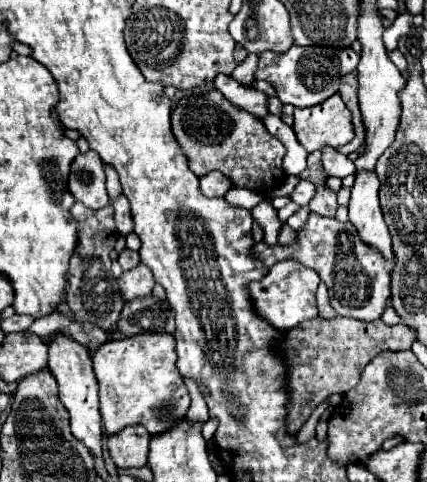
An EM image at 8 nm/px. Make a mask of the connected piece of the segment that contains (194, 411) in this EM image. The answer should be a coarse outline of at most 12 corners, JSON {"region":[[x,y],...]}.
{"region":[[184,378],[192,404],[190,424],[208,422],[208,406],[198,384]]}

